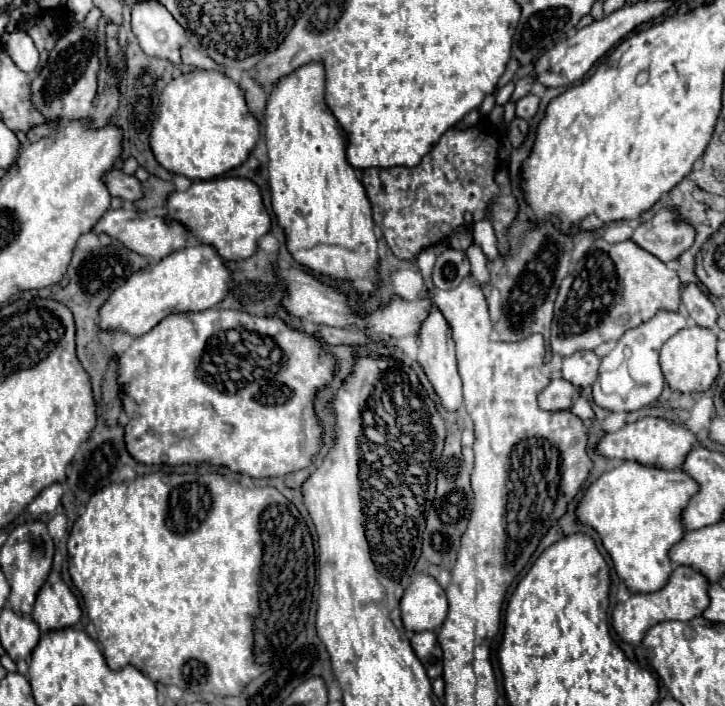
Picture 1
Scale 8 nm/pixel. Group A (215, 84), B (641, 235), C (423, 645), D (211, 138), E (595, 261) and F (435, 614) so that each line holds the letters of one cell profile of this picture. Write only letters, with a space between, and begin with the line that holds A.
A D
B
C
E
F

